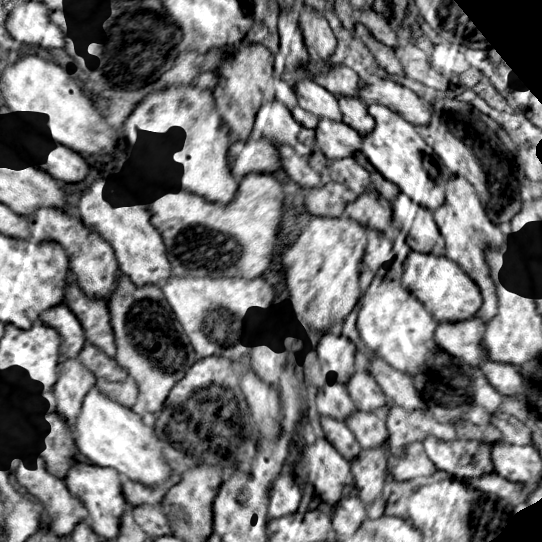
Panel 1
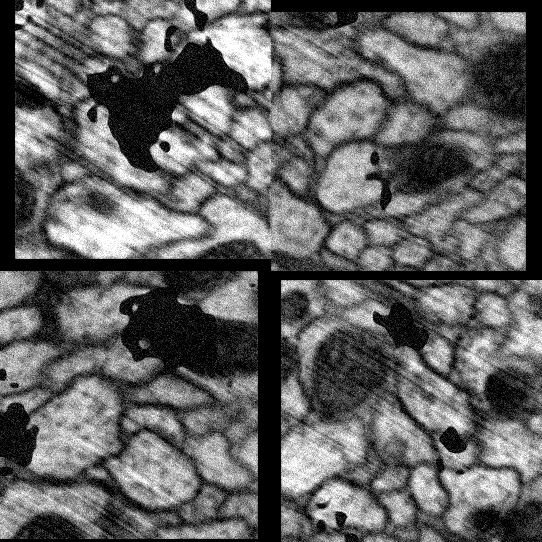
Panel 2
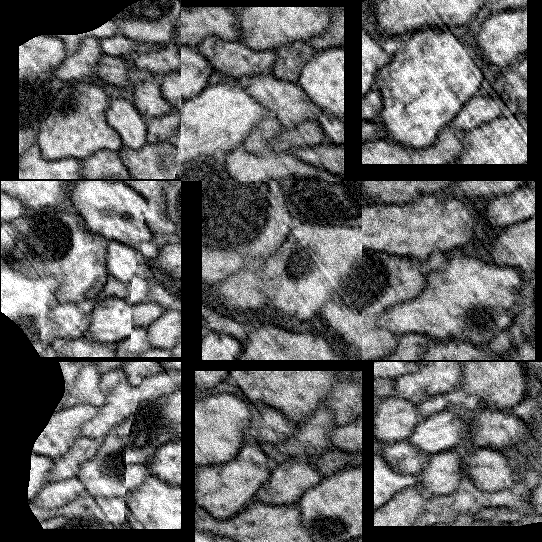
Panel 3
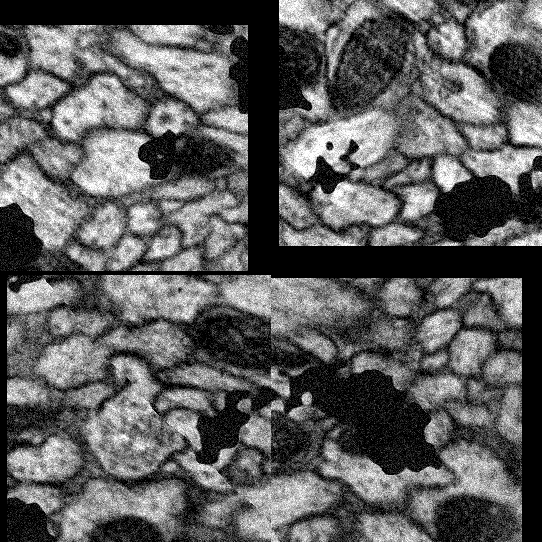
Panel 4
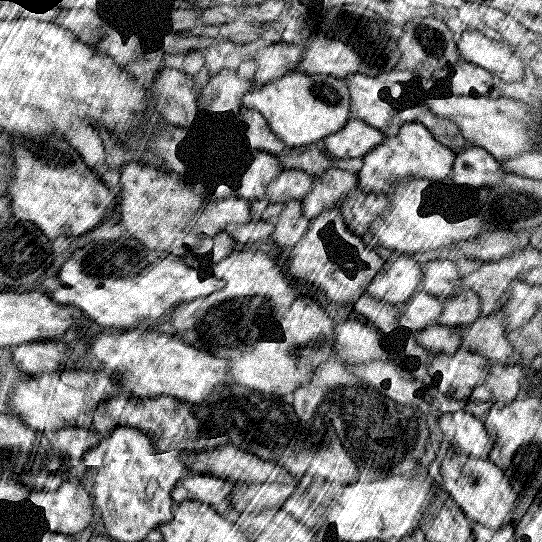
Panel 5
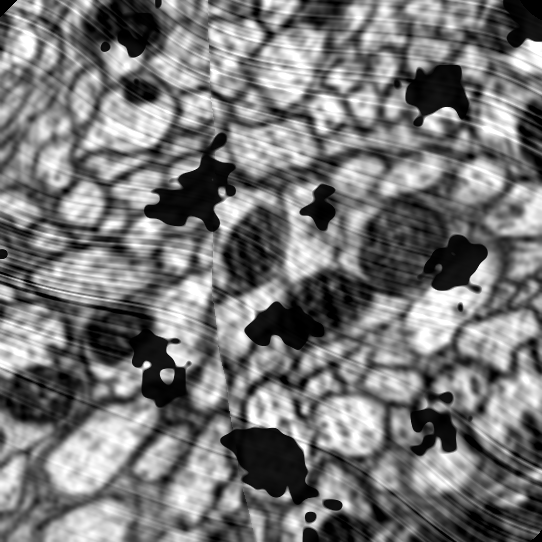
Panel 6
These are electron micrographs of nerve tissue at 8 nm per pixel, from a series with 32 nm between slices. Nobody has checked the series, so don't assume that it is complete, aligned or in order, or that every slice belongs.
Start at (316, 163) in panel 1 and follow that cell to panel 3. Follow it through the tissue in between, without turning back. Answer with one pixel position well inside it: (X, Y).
(378, 387)

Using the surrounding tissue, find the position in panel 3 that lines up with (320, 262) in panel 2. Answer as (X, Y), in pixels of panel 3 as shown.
(248, 325)

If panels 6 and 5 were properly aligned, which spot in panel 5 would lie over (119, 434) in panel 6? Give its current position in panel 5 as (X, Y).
(30, 321)

